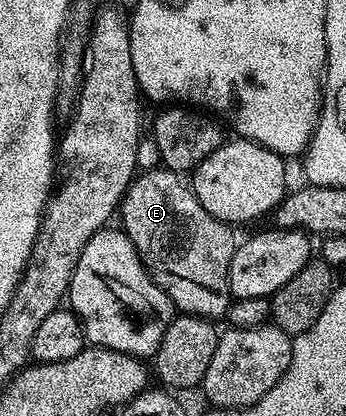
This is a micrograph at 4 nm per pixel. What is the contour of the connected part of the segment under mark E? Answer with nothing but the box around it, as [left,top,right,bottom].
[119,166,239,318]

